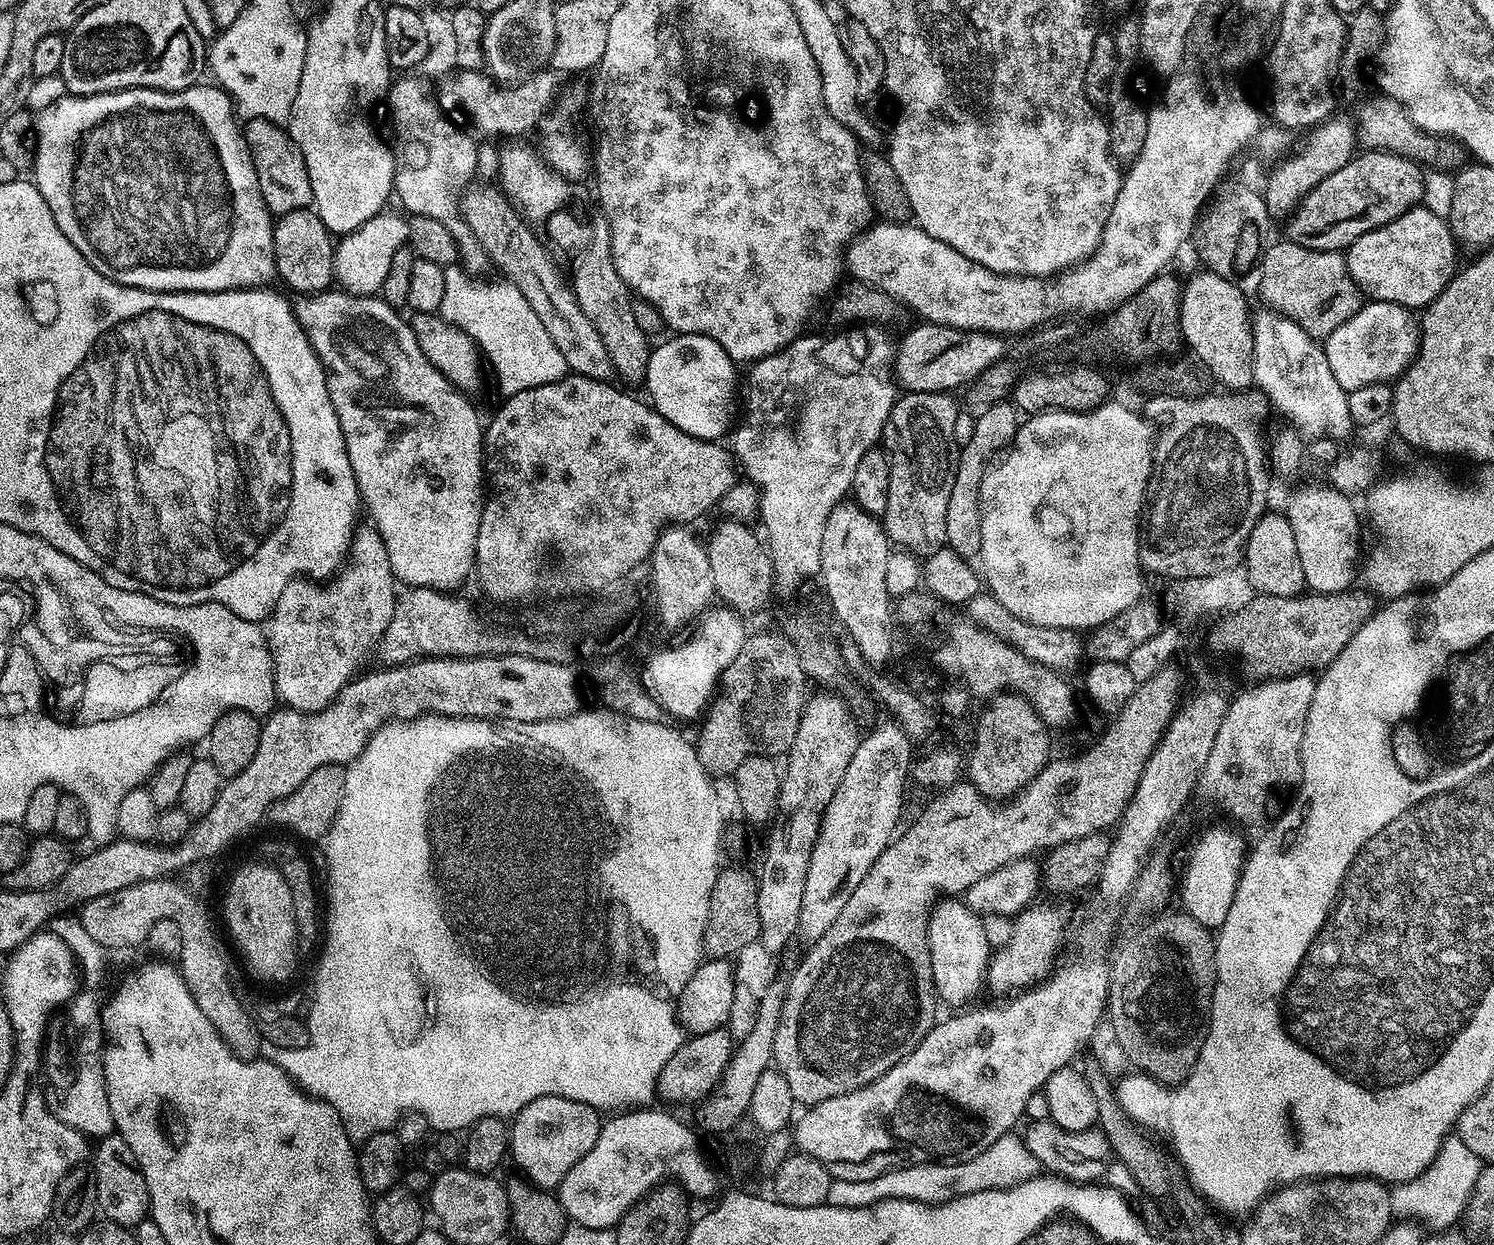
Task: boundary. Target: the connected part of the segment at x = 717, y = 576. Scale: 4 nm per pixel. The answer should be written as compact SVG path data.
M725 519L723 523L706 540L714 577L715 599L737 614L756 612L774 593L776 571L772 565L772 555L768 553L765 541L759 535L756 537L748 529L747 523L729 519Z

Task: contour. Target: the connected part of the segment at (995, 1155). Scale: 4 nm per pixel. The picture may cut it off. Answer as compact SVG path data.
M1009 1134L998 1138L994 1146L986 1146L982 1154L978 1154L969 1160L957 1160L955 1162L933 1162L931 1164L911 1164L902 1168L904 1178L914 1178L914 1172L918 1178L932 1178L932 1180L956 1180L956 1188L932 1188L932 1196L916 1196L914 1202L923 1204L945 1204L959 1196L966 1194L978 1194L982 1190L994 1188L1012 1188L1023 1180L1031 1179L1041 1171L1038 1158L1030 1154L1023 1139L1019 1135Z

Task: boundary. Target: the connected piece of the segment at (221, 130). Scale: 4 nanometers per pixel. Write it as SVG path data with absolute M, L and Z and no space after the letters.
M193 86L183 88L180 92L159 92L156 88L122 88L119 92L100 92L97 96L73 96L65 94L58 102L54 102L54 106L43 108L34 120L34 138L36 136L36 144L34 142L35 165L34 165L34 183L37 190L42 194L42 198L46 198L46 206L50 206L50 210L54 214L54 222L58 222L58 230L62 230L62 234L66 234L66 238L70 238L70 242L74 242L74 246L78 251L87 258L90 266L94 266L94 270L98 270L106 278L116 281L118 284L125 284L128 288L141 288L147 292L230 292L233 290L251 290L254 288L264 288L271 280L277 279L276 259L274 258L274 238L272 237L272 226L274 217L269 212L266 202L262 198L262 190L258 186L258 174L254 170L254 162L248 153L248 147L244 141L244 134L241 125L236 125L238 121L237 113L234 111L234 101L223 88L219 86L211 86L212 88L200 88L201 86Z

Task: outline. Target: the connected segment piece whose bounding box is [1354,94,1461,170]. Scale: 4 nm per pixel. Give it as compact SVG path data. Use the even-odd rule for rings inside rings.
M1375 95L1369 100L1362 101L1360 109L1356 112L1355 138L1361 145L1364 144L1365 149L1392 152L1396 156L1404 156L1408 160L1414 160L1421 166L1427 165L1429 156L1436 163L1433 165L1443 166L1448 170L1455 169L1461 163L1461 161L1459 162L1461 149L1451 139L1436 138L1433 139L1435 140L1433 144L1428 144L1429 133L1424 132L1408 117L1408 111L1401 104L1396 100L1391 100L1389 96Z

